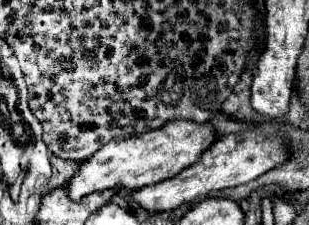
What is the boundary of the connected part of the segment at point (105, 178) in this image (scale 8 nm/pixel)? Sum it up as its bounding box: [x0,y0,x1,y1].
[66,119,216,199]

